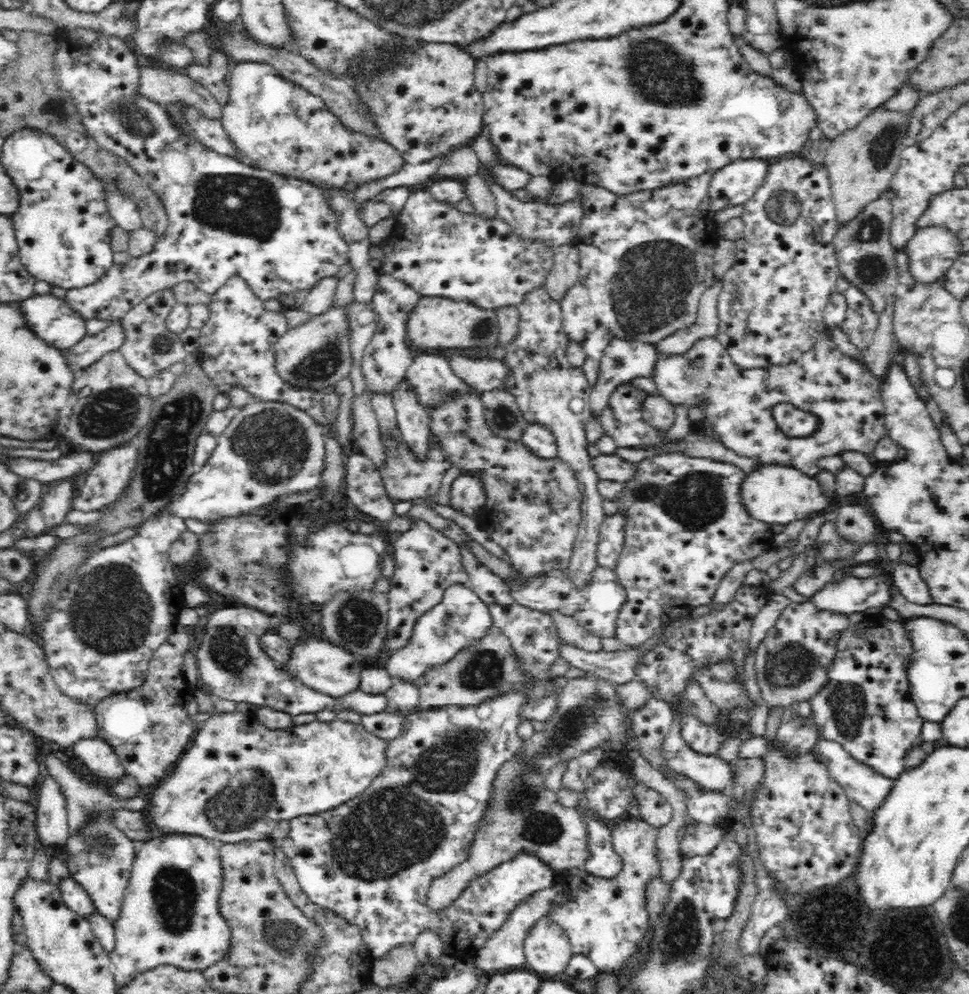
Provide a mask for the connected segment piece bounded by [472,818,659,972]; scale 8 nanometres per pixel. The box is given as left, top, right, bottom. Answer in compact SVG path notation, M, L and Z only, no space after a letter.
M642 820L624 821L612 830L614 849L622 857L622 870L616 878L600 878L584 868L574 868L568 873L559 873L552 888L534 894L524 904L520 904L504 927L476 951L472 959L477 968L486 972L494 970L514 970L526 964L523 955L523 938L531 924L542 915L550 915L566 933L573 954L586 955L598 972L622 971L627 960L637 951L649 923L649 913L645 903L645 884L649 878L659 875L655 861L655 840L657 828Z

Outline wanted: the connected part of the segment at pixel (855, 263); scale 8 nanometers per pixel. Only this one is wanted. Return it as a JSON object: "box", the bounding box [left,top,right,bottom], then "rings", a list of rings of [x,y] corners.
{"box":[833,193,898,383],"rings":[[[888,193],[876,196],[865,205],[864,210],[854,220],[846,222],[839,228],[833,240],[841,276],[868,296],[874,312],[878,315],[878,326],[874,331],[872,344],[859,352],[863,356],[864,365],[881,383],[886,380],[888,368],[892,365],[889,351],[896,341],[893,331],[893,314],[898,271],[895,252],[889,239],[892,215],[891,196]]]}

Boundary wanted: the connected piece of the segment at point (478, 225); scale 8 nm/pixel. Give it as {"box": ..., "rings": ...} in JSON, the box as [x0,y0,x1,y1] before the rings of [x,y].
{"box":[379,186,556,310],"rings":[[[427,186],[411,192],[395,219],[391,233],[380,245],[384,252],[379,261],[381,270],[394,273],[421,296],[467,301],[486,310],[517,307],[525,302],[527,295],[545,286],[546,278],[554,268],[556,252],[546,239],[522,237],[508,221],[497,215],[482,217],[475,213],[462,213],[452,203],[434,200]]]}

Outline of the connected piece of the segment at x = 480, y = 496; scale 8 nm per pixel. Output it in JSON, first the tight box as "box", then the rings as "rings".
{"box":[450,471,486,518],"rings":[[[477,471],[462,474],[455,478],[450,485],[450,506],[464,516],[480,518],[483,504],[486,504],[483,484],[477,478]]]}

